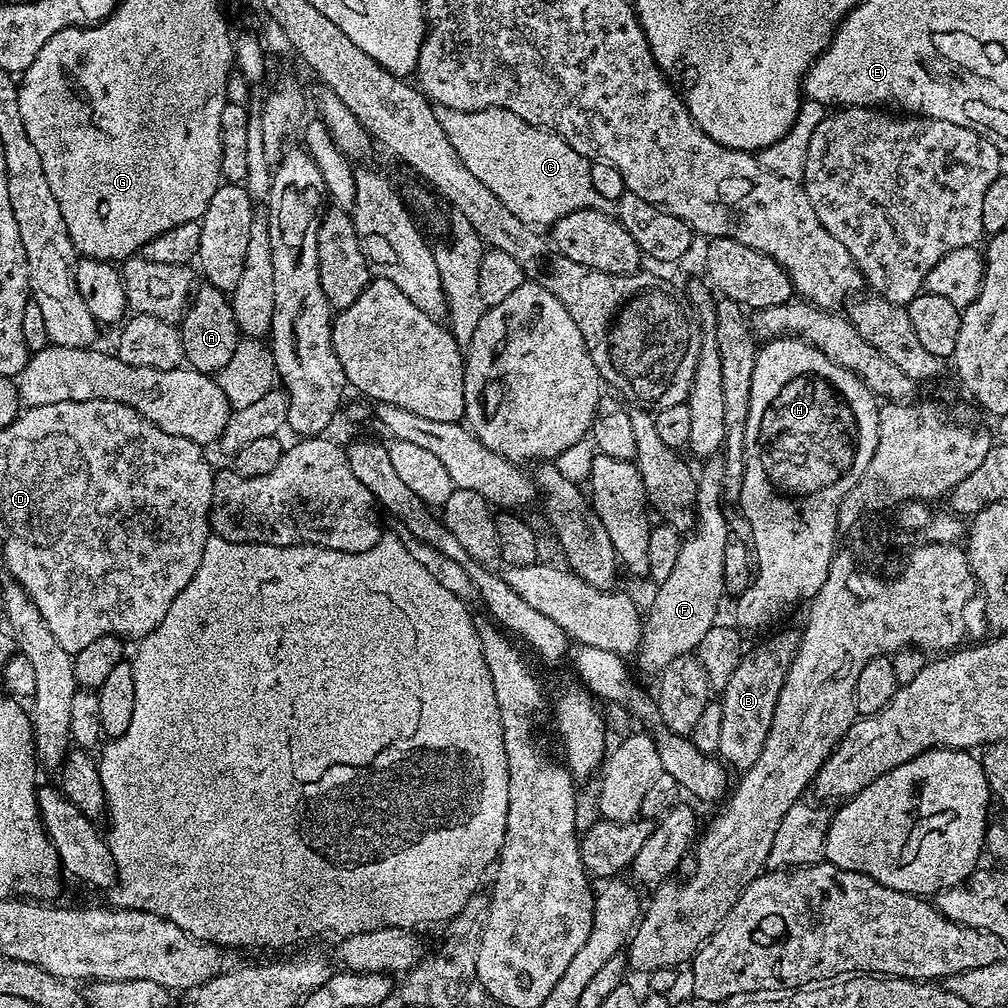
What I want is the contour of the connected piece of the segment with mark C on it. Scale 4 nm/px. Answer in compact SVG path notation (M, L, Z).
M440 108L438 115L442 130L446 130L446 138L450 138L458 158L462 158L470 174L474 174L478 182L485 184L504 203L506 210L510 210L510 214L522 218L527 224L551 226L571 212L605 207L606 201L602 194L598 194L598 190L594 190L594 182L590 180L592 164L555 132L535 128L533 124L518 118L518 114L510 114L510 110L505 108L483 108L477 112Z

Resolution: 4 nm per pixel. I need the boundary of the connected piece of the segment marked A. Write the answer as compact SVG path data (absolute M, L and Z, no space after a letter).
M211 286L197 287L189 303L188 309L184 311L184 319L179 321L180 337L182 338L182 350L187 367L206 372L209 374L218 374L234 357L235 348L242 341L240 327L236 325L234 310L230 303L229 297L220 292L217 288Z

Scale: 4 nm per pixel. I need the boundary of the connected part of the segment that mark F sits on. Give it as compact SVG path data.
M712 458L707 461L708 464L704 469L699 469L698 483L696 486L696 518L697 525L691 532L687 533L680 541L680 549L678 550L678 563L674 565L674 570L670 573L670 578L666 578L666 582L662 582L655 589L656 597L652 600L652 605L649 606L648 612L646 608L646 619L643 621L643 632L641 634L641 642L638 649L638 657L640 656L640 668L644 672L652 672L652 674L659 674L666 666L670 666L670 662L674 662L674 658L679 656L686 656L695 653L698 642L702 642L702 637L706 635L706 630L710 630L712 625L717 623L718 616L716 611L720 608L720 599L725 599L726 593L724 590L724 579L722 578L722 558L726 555L726 542L729 540L728 534L728 518L726 515L724 500L724 466L719 459Z

